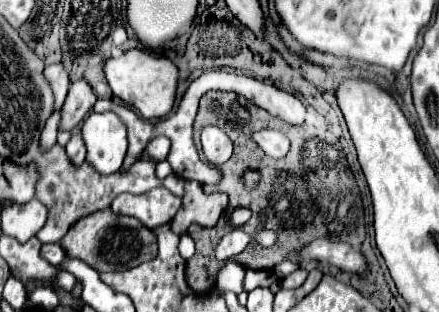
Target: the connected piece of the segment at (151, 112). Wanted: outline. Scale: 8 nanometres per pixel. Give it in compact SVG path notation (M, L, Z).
M130 49L118 59L108 59L104 63L104 75L114 97L118 97L128 107L136 109L144 119L160 119L170 113L178 81L178 69L172 65L170 59L152 57L140 49Z

